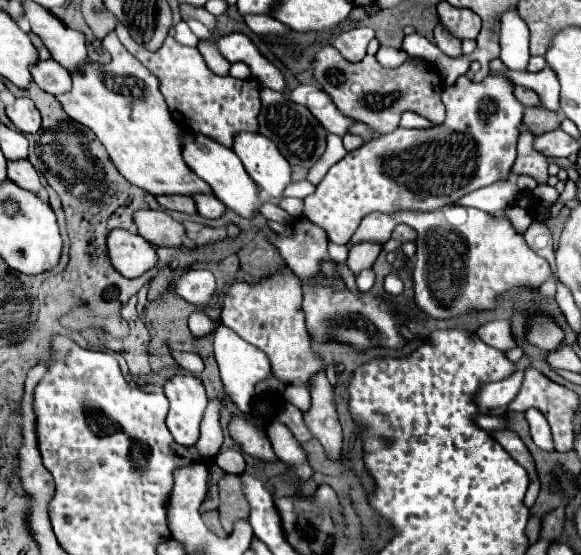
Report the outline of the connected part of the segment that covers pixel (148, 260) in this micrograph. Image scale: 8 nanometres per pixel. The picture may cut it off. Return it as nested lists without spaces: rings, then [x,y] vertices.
[[[129,230],[109,232],[107,254],[111,266],[127,278],[137,278],[157,264],[155,246]]]

